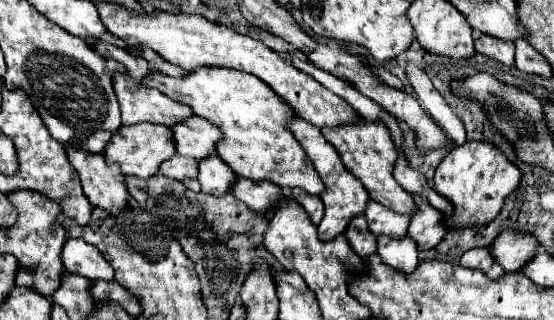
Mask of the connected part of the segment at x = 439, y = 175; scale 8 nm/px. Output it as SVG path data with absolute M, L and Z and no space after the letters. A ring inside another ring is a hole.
M467 141L465 145L453 147L451 153L439 163L433 179L435 191L453 203L453 213L443 217L445 225L455 229L491 221L499 213L505 197L515 191L521 177L521 169L489 141Z

